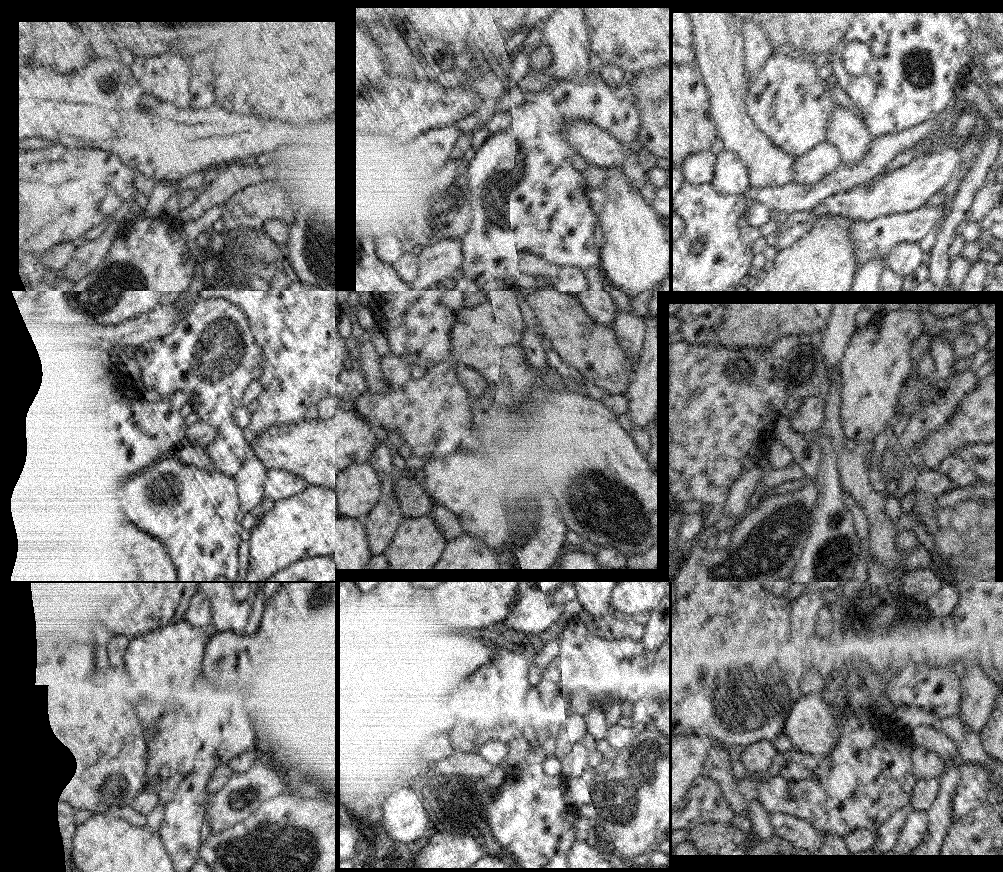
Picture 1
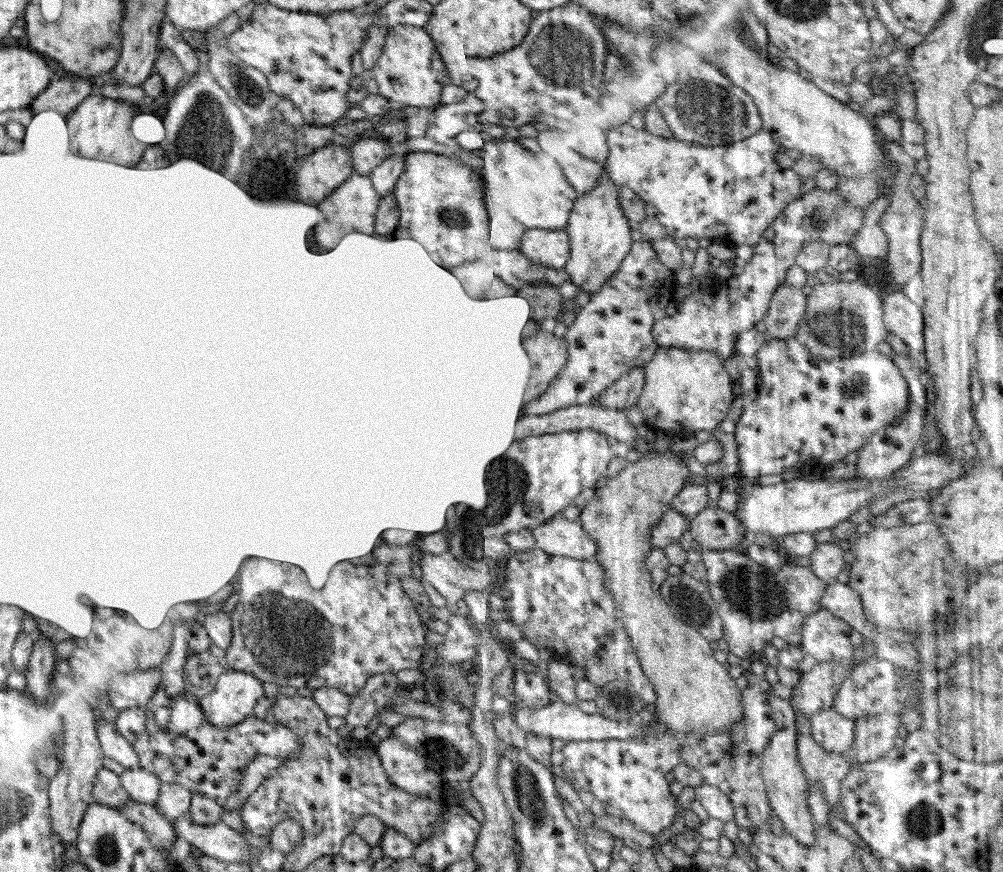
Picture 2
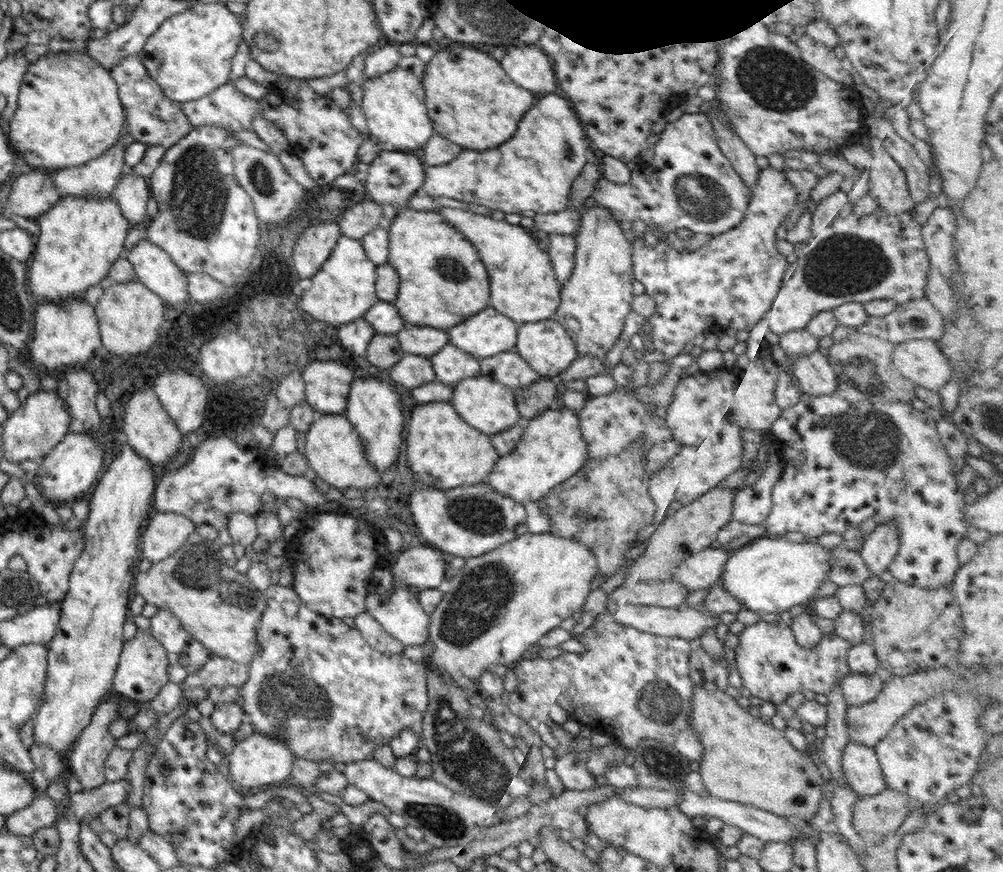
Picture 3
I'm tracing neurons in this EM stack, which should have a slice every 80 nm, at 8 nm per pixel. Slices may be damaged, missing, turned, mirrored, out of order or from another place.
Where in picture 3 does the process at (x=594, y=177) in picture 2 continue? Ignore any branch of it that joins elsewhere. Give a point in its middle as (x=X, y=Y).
(x=561, y=252)

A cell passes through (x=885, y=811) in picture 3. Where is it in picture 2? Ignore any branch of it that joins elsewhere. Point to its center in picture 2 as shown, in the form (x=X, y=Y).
(x=874, y=737)

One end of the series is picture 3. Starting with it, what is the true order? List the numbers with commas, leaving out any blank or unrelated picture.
3, 1, 2

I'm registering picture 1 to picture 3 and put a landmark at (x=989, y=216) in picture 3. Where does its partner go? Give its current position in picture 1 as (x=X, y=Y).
(x=276, y=103)

